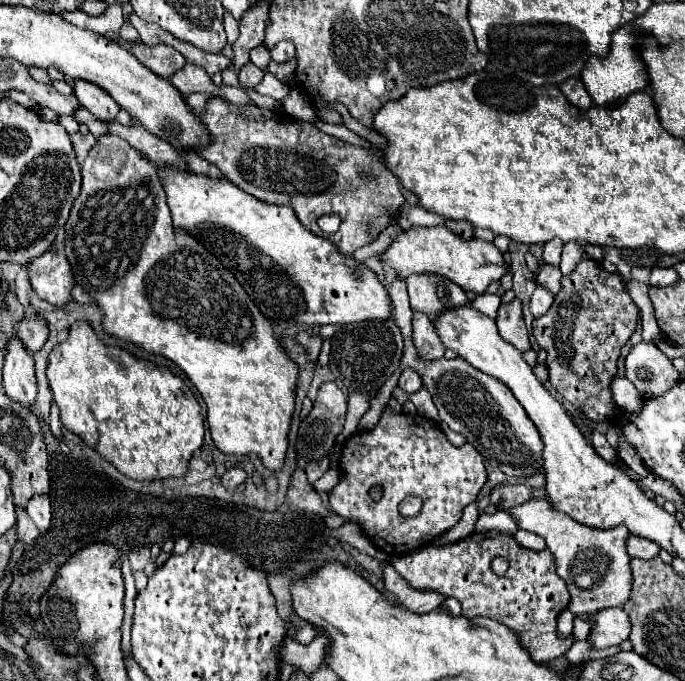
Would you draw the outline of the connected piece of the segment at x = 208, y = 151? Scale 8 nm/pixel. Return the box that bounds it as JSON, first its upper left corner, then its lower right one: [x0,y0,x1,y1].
[200,98,404,256]

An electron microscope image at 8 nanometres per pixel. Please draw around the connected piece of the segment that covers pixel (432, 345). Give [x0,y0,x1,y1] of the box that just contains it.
[414,312,446,360]

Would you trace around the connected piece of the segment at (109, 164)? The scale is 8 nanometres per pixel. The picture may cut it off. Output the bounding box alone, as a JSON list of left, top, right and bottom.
[66,134,298,472]

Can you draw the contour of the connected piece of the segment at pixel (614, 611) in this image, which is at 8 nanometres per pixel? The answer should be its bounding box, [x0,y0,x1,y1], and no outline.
[588,606,630,650]

